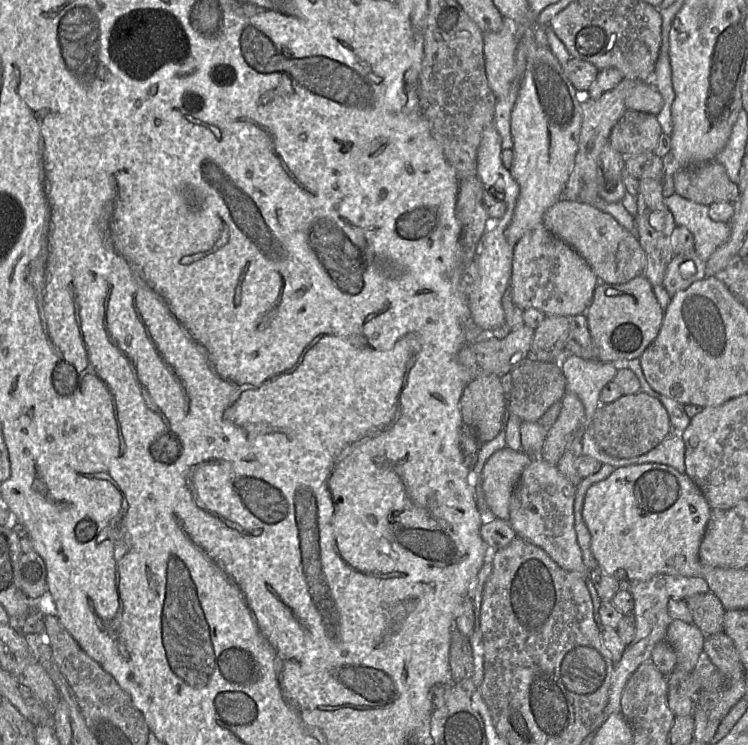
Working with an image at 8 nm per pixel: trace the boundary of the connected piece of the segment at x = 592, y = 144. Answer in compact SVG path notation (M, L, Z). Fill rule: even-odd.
M623 77L615 88L604 93L599 98L594 99L587 95L587 97L582 99L583 101L580 103L582 128L574 167L566 188L563 191L564 200L578 201L591 205L599 195L597 183L597 162L599 155L604 146L609 143L609 137L613 127L627 110L625 107L625 99L638 81L642 80Z

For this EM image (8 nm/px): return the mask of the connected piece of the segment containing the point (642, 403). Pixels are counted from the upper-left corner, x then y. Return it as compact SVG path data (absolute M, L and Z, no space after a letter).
M640 391L600 405L592 418L592 435L607 455L626 459L641 456L659 445L672 431L669 415L659 400Z

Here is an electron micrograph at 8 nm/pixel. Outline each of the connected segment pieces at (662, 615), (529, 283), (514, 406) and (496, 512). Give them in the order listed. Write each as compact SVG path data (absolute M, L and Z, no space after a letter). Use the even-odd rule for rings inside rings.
M666 574L656 575L646 581L632 581L629 584L622 584L622 588L627 589L634 600L636 631L632 642L626 646L620 661L614 664L608 703L604 710L605 720L609 715L621 711L621 696L628 679L640 664L651 660L654 646L666 639L668 627L673 620L668 613L668 602L671 599L684 601L687 597L710 592L709 585L703 578Z
M539 224L526 232L513 249L512 300L521 309L535 308L546 316L572 317L585 313L598 279L586 260L571 246Z
M526 358L511 372L512 390L509 398L509 413L516 415L522 422L539 422L546 411L556 402L561 401L566 392L566 380L558 362L542 362Z
M505 447L495 452L485 463L482 487L490 512L498 519L509 520L513 490L532 459L523 451Z

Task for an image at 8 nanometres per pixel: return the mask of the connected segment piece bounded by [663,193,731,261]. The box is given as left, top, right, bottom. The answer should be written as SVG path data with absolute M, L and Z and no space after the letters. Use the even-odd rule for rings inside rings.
M673 194L663 199L672 213L676 226L686 227L694 236L694 249L700 259L707 261L711 254L730 237L730 222L717 222L709 217L709 206L698 204Z

